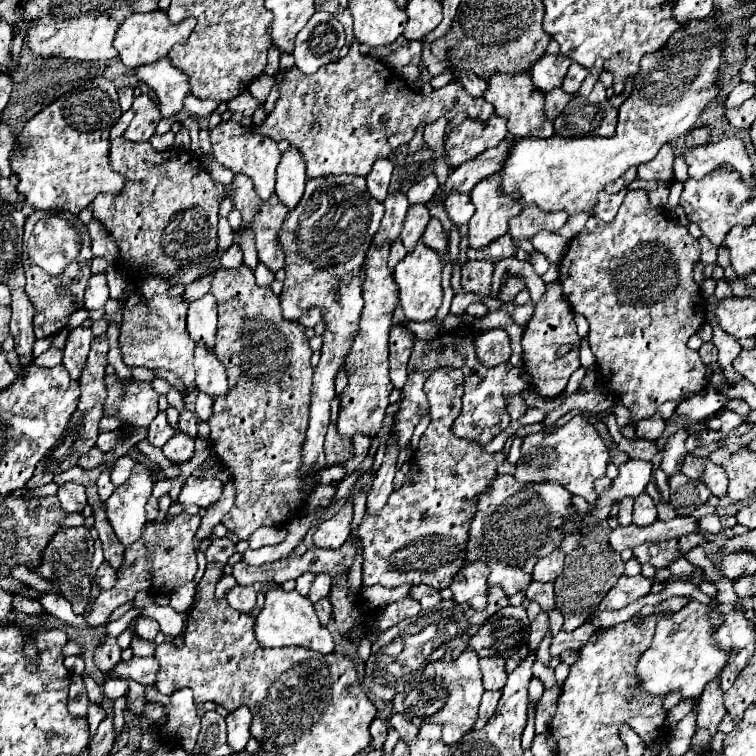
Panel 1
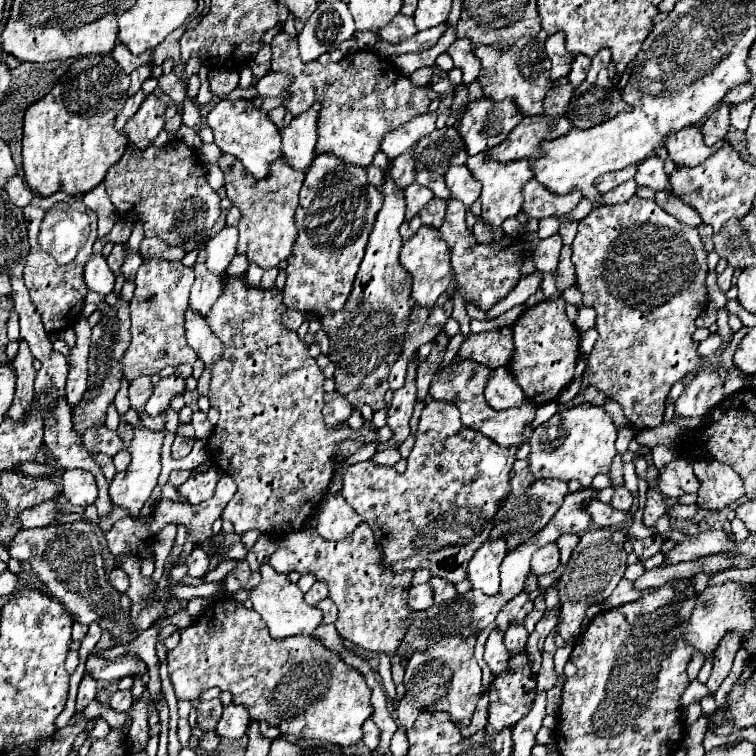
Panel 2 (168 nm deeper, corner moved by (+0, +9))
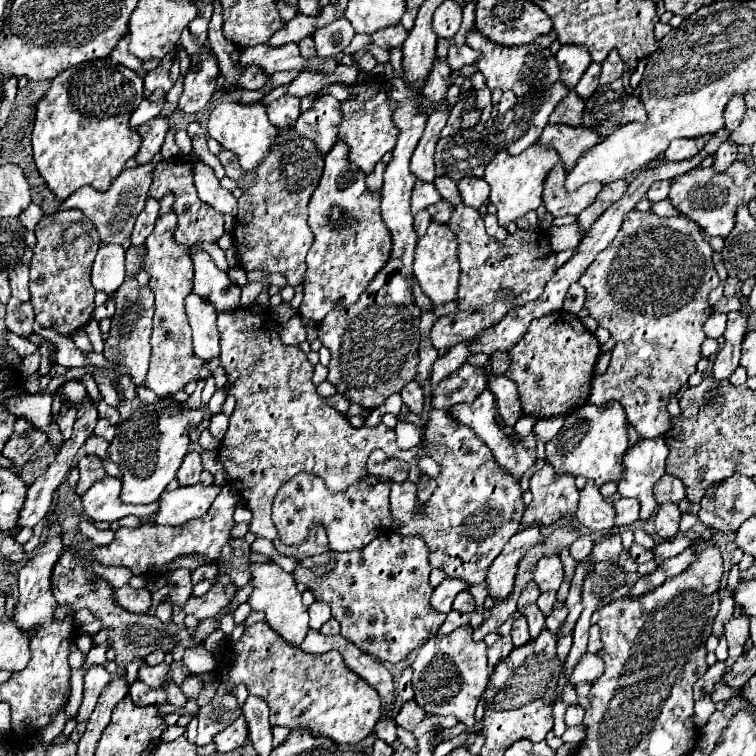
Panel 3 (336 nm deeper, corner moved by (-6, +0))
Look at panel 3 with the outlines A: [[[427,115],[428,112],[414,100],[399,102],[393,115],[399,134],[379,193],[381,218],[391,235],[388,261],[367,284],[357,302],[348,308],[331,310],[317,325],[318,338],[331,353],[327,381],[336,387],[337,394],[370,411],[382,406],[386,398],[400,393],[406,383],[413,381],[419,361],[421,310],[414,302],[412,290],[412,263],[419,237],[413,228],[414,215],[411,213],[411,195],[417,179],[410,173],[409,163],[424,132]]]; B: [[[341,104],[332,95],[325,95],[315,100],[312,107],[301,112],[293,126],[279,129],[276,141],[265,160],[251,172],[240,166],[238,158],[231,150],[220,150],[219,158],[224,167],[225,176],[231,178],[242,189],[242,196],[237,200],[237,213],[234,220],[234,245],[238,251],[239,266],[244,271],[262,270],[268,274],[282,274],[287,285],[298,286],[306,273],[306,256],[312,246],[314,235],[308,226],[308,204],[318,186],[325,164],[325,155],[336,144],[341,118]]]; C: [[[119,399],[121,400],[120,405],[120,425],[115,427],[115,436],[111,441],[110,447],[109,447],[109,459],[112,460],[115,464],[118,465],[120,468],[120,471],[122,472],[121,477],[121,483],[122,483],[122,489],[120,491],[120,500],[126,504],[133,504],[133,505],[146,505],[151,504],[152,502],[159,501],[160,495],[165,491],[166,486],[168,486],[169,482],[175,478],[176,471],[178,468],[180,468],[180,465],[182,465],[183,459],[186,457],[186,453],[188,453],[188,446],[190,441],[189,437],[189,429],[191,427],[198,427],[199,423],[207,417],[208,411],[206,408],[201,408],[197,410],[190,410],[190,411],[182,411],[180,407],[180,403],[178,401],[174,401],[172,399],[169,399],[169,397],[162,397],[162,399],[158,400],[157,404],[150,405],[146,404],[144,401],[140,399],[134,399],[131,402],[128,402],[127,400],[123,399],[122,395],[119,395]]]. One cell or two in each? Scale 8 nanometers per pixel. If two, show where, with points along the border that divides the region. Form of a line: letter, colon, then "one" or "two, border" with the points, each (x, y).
A: one
B: two, border (293, 126), (293, 129), (303, 137), (306, 137), (324, 157)
C: one

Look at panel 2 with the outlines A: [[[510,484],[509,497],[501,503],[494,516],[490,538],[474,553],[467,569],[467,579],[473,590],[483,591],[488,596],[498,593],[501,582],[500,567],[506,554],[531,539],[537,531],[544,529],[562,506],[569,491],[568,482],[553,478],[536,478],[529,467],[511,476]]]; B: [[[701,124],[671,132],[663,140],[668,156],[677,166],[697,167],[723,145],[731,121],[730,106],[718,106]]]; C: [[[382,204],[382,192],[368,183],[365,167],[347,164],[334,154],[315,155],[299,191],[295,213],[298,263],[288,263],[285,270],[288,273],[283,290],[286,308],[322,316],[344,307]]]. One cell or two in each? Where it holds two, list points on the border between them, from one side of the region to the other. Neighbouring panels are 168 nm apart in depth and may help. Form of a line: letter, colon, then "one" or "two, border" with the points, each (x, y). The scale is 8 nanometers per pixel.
A: two, border (488, 538), (503, 537), (506, 548), (509, 551)
B: two, border (701, 124), (701, 133), (707, 146), (715, 145), (720, 140), (724, 140)
C: one

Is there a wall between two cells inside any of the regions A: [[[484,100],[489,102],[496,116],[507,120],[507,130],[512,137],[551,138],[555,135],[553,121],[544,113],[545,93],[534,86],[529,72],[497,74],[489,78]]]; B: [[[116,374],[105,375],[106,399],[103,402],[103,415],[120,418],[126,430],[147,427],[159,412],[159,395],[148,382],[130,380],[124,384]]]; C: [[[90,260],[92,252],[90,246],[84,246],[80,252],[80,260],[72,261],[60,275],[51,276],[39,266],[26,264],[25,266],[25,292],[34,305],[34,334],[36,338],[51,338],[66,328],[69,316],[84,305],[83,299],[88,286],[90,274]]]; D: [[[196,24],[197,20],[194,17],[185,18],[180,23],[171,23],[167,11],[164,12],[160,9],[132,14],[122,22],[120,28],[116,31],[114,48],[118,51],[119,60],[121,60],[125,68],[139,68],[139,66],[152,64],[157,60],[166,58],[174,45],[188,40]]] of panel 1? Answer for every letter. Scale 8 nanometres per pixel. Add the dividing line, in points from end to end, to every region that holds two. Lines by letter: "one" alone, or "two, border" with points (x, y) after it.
A: one
B: one
C: one
D: one

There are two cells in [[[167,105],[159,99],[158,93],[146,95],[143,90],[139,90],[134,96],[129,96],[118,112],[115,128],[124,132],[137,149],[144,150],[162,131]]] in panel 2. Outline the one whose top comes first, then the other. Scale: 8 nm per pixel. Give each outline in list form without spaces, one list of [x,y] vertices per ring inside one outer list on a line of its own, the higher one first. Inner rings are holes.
[[[139,90],[134,96],[129,96],[126,104],[124,104],[124,107],[118,112],[118,116],[116,116],[115,128],[117,131],[123,132],[126,122],[128,122],[128,119],[130,119],[132,115],[137,113],[146,97],[147,95],[143,90]]]
[[[150,93],[137,113],[128,119],[123,132],[137,149],[144,150],[147,145],[155,141],[156,136],[162,131],[167,105],[168,103],[159,99],[158,93]]]

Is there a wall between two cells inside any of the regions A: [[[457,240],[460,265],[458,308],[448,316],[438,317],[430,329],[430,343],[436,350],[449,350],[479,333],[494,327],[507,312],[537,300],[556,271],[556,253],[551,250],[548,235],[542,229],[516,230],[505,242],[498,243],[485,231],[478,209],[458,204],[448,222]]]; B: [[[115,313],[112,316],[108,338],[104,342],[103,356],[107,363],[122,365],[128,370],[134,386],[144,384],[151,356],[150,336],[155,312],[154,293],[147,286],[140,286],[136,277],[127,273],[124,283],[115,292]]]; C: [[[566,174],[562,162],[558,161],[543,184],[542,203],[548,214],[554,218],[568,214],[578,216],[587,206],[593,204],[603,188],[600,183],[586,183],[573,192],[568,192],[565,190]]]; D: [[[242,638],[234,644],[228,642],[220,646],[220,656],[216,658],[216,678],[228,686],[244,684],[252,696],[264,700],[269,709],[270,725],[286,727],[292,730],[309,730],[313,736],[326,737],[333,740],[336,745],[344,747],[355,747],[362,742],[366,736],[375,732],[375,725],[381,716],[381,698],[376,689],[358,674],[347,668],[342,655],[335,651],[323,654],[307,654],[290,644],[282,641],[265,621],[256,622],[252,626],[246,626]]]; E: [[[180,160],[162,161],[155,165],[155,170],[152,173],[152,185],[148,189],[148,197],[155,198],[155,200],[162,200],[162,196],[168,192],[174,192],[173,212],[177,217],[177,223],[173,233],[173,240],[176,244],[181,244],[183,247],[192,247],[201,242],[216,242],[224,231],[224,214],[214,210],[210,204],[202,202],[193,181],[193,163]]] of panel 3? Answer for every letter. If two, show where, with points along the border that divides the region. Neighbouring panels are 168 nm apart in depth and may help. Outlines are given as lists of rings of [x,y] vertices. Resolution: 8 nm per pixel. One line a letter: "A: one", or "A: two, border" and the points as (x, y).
A: one
B: one
C: one
D: one
E: one

